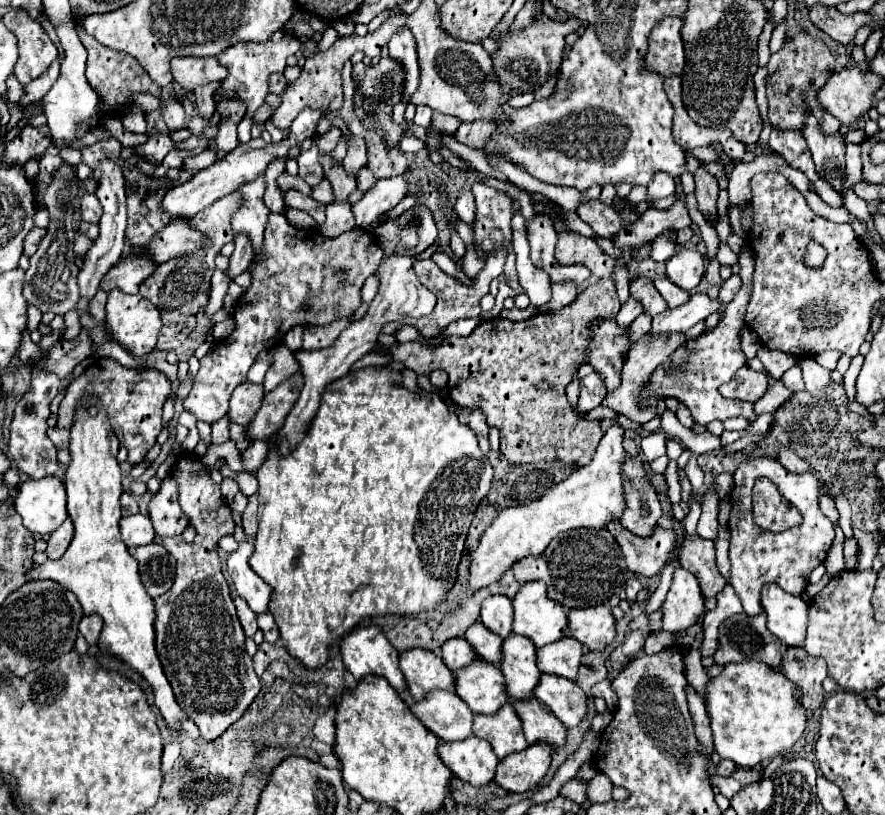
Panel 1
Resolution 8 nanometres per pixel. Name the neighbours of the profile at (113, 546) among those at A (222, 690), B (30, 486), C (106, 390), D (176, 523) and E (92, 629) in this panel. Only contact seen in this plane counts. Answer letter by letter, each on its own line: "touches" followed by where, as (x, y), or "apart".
A: touches (161, 661)
B: touches (66, 498)
C: touches (110, 425)
D: apart
E: touches (102, 623)

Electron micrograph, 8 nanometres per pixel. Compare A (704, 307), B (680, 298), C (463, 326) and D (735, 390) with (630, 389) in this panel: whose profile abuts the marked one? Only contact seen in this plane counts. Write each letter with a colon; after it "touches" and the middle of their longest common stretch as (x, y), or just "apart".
A: touches (667, 335)
B: apart
C: apart
D: apart

